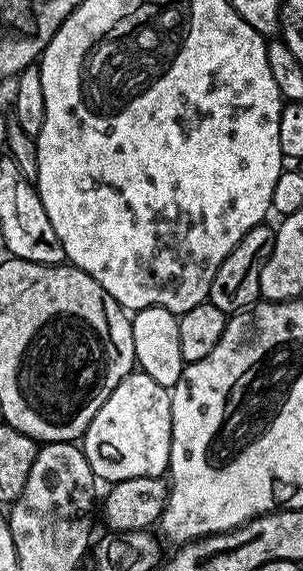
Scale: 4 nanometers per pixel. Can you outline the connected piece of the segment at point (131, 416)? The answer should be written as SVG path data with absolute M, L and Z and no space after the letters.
M141 372L126 374L109 392L109 400L97 408L97 416L89 424L89 428L81 439L83 455L89 460L89 468L93 468L96 479L114 484L119 481L133 480L134 477L163 478L169 464L169 448L171 447L171 392L157 380L149 380Z

